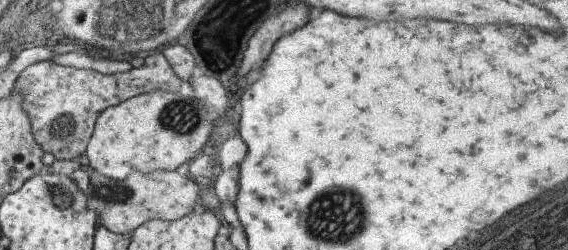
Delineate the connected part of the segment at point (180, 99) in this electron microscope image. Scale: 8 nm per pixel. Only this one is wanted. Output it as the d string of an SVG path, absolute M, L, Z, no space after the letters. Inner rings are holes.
M152 90L132 96L120 104L102 110L96 118L84 152L88 159L88 168L100 176L116 181L125 180L132 172L150 174L154 170L175 171L186 160L194 159L201 152L210 138L215 119L212 114L208 114L208 110L204 110L202 100L186 98L178 92Z

